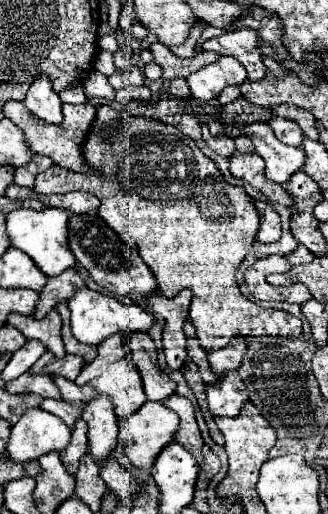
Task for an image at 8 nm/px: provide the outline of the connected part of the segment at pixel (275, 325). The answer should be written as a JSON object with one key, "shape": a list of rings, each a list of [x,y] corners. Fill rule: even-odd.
{"shape":[[[104,104],[96,110],[96,118],[82,144],[82,156],[92,172],[70,172],[54,164],[46,172],[36,174],[34,190],[40,194],[86,190],[98,196],[102,220],[122,240],[125,241],[126,232],[138,244],[140,258],[156,276],[158,288],[164,296],[176,296],[178,290],[192,288],[190,320],[204,350],[222,348],[234,336],[298,336],[302,332],[302,322],[296,316],[276,308],[262,308],[240,294],[234,272],[252,250],[258,232],[258,214],[244,188],[228,184],[218,166],[196,146],[194,140],[156,118],[132,116]]]}

